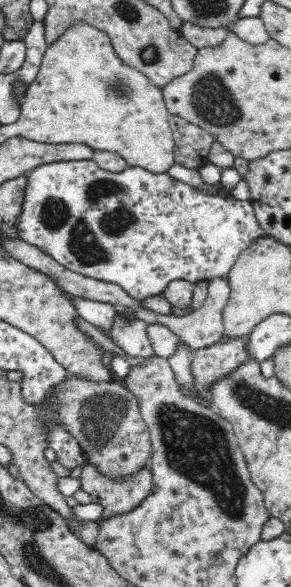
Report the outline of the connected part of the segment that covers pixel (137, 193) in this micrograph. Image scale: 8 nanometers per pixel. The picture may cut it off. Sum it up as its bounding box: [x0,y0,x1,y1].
[18,159,267,302]

